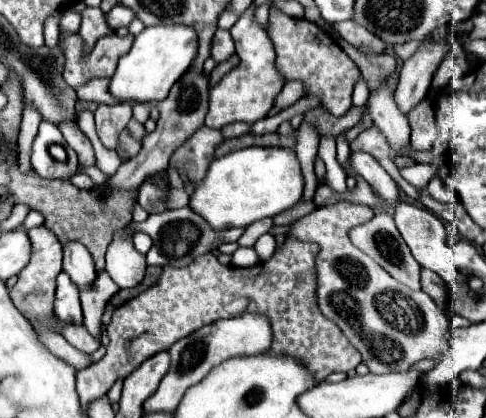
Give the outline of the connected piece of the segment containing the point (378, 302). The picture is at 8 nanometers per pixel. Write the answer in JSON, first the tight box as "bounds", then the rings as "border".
{"bounds":[287,201,451,373],"border":[[[343,201],[323,205],[293,223],[287,237],[319,245],[315,271],[317,305],[321,313],[343,331],[351,345],[361,353],[363,363],[371,373],[389,373],[407,369],[419,359],[429,357],[429,351],[437,351],[441,341],[447,341],[451,323],[427,293],[403,287],[369,255],[363,255],[363,251],[351,245],[347,231],[369,221],[373,215],[373,209],[367,205]]]}

